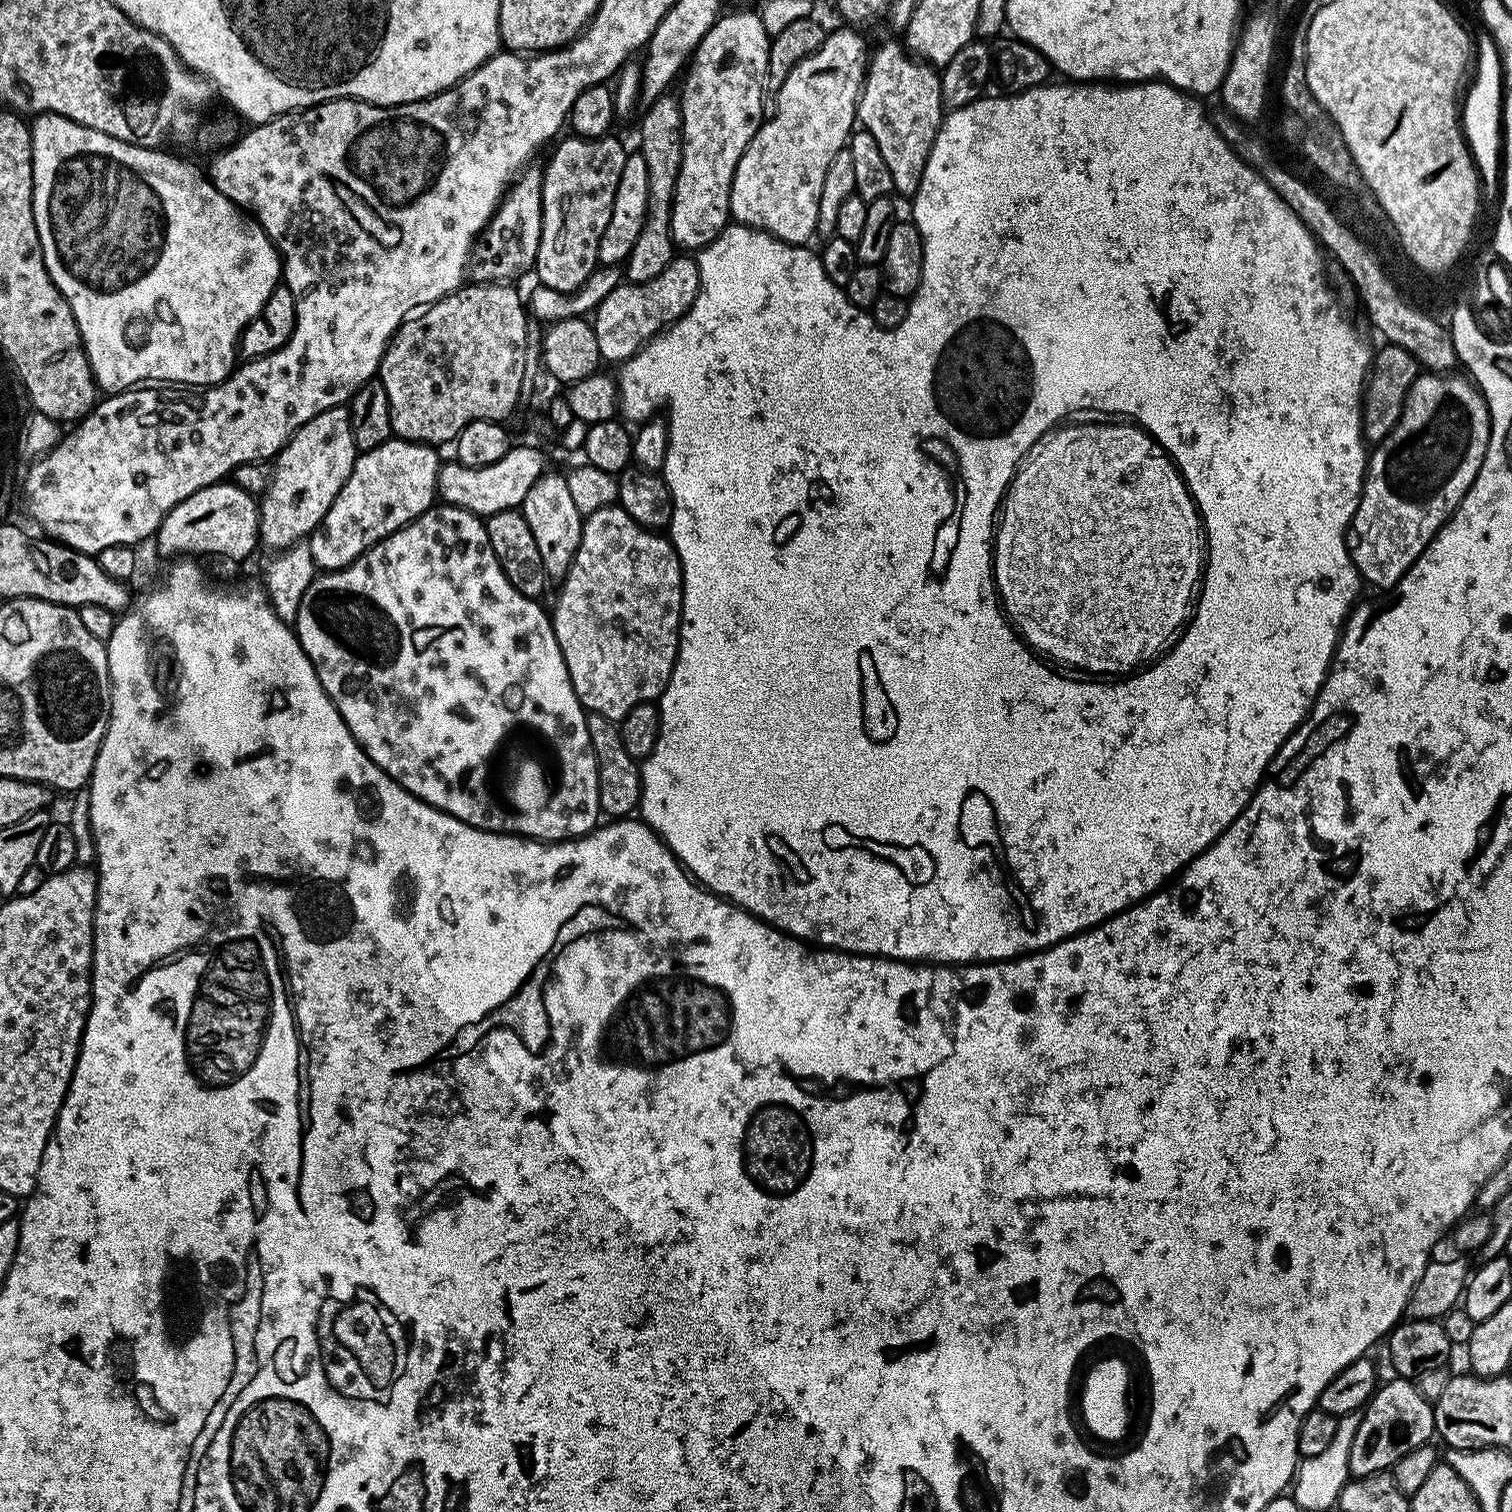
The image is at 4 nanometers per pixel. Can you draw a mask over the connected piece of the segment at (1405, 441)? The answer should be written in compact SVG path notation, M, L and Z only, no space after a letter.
M1425 371L1420 375L1414 382L1414 386L1410 386L1410 390L1406 394L1404 405L1402 406L1402 414L1398 418L1394 430L1390 430L1390 434L1386 434L1383 442L1371 449L1368 457L1368 469L1364 472L1364 485L1362 486L1362 495L1360 495L1360 501L1358 502L1358 510L1352 516L1346 539L1348 542L1348 553L1354 562L1354 566L1359 570L1361 577L1367 583L1369 580L1376 588L1391 590L1396 587L1396 583L1408 573L1408 567L1427 550L1428 543L1434 539L1438 534L1438 530L1454 514L1454 510L1462 502L1462 498L1466 498L1466 490L1470 490L1470 486L1482 466L1482 458L1486 454L1486 446L1490 442L1490 426L1492 425L1492 419L1488 413L1488 404L1484 401L1483 392L1476 387L1475 383L1467 375L1456 375L1430 371Z

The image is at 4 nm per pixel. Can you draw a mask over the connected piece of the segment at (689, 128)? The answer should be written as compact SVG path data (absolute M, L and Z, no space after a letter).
M755 11L721 15L683 73L678 95L684 119L684 157L670 214L672 242L681 249L704 248L730 223L728 203L734 170L766 116L762 81L768 68L769 39Z

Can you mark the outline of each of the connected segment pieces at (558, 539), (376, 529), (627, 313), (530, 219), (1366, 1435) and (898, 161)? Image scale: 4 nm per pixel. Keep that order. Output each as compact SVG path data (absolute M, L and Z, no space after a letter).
M552 470L545 471L544 475L538 478L538 482L530 486L522 511L526 526L530 526L530 534L534 534L534 542L538 542L538 554L542 554L542 566L549 581L563 580L570 570L584 529L583 519L574 506L574 498L570 495L570 486L566 486L566 475Z
M393 438L382 446L378 446L369 452L360 452L356 458L356 464L352 467L350 478L342 486L338 498L330 506L326 518L312 531L307 541L310 546L310 554L314 554L314 562L317 569L325 572L336 572L354 563L357 558L378 542L382 542L390 534L417 520L424 512L433 507L438 496L436 483L442 457L431 444L416 444L412 440Z
M688 254L673 256L670 266L662 270L650 282L629 284L621 282L594 310L596 320L591 321L594 334L598 338L601 361L623 362L632 357L646 341L680 320L690 310L700 289L700 266Z
M539 182L533 184L513 183L505 192L503 200L497 206L496 212L488 220L488 225L482 229L472 245L472 254L468 257L467 275L477 284L494 284L497 282L515 281L515 276L523 272L531 273L536 266L538 242L542 236L542 186Z
M1392 1378L1389 1384L1381 1383L1363 1409L1354 1442L1350 1442L1349 1473L1369 1476L1391 1469L1402 1454L1429 1443L1436 1431L1433 1407L1433 1401L1426 1399L1411 1379Z
M899 39L880 44L871 53L860 99L856 101L859 127L878 142L878 151L886 158L894 189L905 198L915 196L930 158L930 150L946 115L940 93L940 72L933 65L913 58Z

